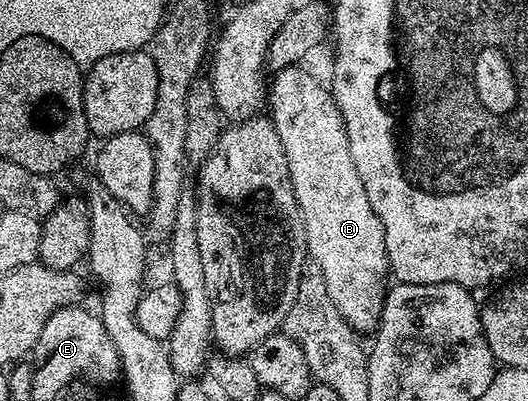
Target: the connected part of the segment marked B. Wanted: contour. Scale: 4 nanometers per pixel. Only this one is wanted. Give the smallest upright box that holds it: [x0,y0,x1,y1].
[267,65,391,333]

